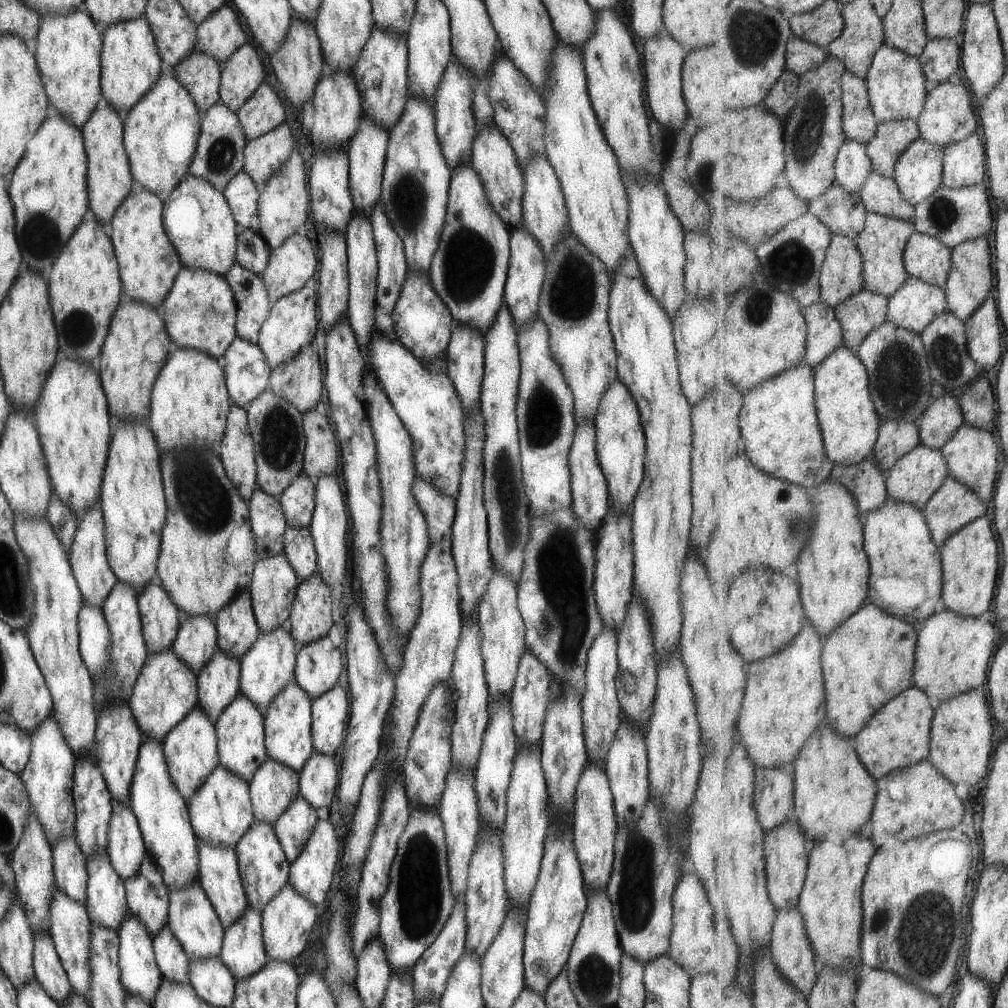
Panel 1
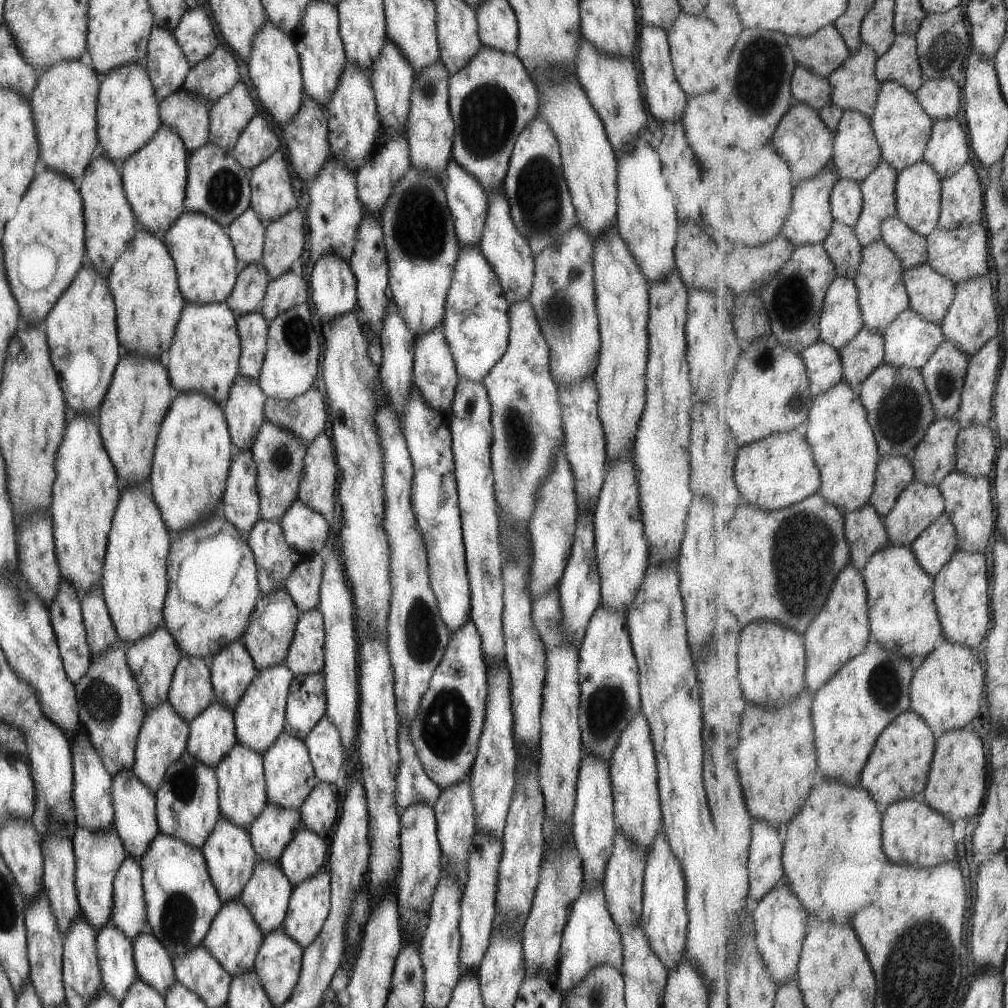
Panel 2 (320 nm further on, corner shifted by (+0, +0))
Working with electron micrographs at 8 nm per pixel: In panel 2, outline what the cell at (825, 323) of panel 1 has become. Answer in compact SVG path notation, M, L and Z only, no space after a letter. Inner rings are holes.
M819 340L803 353L814 398L823 396L827 390L844 380L842 357L829 342Z

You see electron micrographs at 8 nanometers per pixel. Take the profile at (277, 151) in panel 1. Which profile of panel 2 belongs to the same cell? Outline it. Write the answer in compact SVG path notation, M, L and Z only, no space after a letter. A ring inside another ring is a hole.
M277 148L269 158L251 168L248 179L251 190L249 206L263 223L277 220L297 207L287 163Z

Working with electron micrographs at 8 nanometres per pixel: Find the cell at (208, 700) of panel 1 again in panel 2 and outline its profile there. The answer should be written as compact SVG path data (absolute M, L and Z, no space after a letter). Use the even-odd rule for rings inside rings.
M212 700L188 723L186 752L215 769L236 742L233 712Z

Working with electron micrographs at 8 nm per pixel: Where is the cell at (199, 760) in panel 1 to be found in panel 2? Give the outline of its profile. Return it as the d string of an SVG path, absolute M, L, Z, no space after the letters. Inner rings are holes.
M183 752L165 770L161 784L154 793L154 804L158 832L177 836L185 844L201 849L207 834L213 830L213 826L220 816L214 769L199 762L189 752Z

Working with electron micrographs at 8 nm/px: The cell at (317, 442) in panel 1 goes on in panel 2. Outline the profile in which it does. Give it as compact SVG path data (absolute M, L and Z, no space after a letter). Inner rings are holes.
M322 431L308 443L305 456L303 458L302 476L298 486L296 499L301 500L305 506L319 514L329 517L335 504L335 479L337 478L337 466L333 446L329 438L329 433Z

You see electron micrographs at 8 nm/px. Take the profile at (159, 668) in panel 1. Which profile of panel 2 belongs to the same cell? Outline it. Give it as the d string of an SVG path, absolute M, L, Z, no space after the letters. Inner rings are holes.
M168 699L159 702L159 706L146 710L135 740L134 760L131 768L133 776L154 794L169 764L175 762L183 752L186 752L187 738L188 724L177 714L177 710L173 710Z

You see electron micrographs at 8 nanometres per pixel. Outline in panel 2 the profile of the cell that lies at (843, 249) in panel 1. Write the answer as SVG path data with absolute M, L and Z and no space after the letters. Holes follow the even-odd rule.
M838 275L827 292L824 310L820 319L820 340L829 342L837 351L847 346L864 328L863 312L859 303L860 293L853 278Z

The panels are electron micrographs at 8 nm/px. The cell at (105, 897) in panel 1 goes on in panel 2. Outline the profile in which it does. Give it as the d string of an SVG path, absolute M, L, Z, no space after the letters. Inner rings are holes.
M109 921L97 930L95 943L100 982L105 992L120 1004L127 988L137 980L132 942Z

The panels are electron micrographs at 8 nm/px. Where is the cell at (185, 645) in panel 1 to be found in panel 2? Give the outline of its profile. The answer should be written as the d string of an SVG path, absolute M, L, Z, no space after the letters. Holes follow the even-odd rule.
M182 654L171 676L167 699L173 710L187 722L214 698L210 673L205 662L197 656Z

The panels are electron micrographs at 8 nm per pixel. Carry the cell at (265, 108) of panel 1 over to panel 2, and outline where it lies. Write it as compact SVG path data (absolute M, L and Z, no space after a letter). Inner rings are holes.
M255 112L239 132L232 150L235 160L243 168L251 171L255 164L263 162L279 148L279 140L269 125L262 115Z

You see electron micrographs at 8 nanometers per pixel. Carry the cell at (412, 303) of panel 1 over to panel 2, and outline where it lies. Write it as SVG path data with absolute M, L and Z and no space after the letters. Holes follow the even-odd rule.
M439 322L433 330L425 334L417 334L414 341L413 364L412 364L412 384L415 384L425 398L425 402L443 414L449 414L449 406L453 402L453 392L459 378L455 371L455 362L449 352L447 342L443 338L443 322Z

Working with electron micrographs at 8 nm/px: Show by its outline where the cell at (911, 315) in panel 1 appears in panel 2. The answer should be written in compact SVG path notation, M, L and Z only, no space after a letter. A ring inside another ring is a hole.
M913 308L899 314L883 336L886 340L886 364L894 368L915 368L921 372L946 338L939 324L929 322Z

